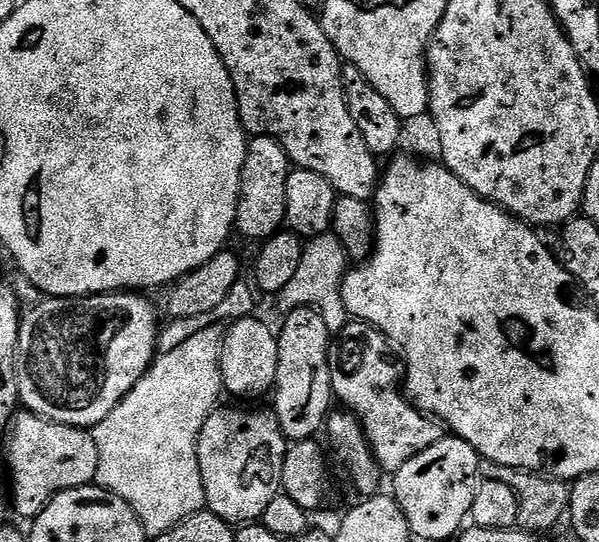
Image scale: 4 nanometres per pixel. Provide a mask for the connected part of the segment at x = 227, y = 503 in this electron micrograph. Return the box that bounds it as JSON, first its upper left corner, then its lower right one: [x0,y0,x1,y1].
[198,407,290,525]

